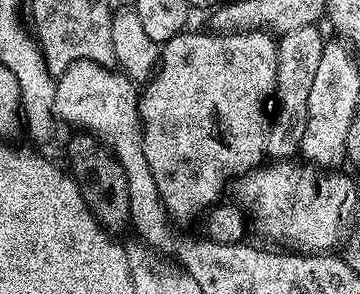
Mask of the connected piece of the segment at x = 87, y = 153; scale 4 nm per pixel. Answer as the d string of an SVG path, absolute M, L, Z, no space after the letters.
M87 132L73 134L76 135L68 142L67 165L73 180L78 184L78 192L82 192L82 200L86 200L86 208L90 208L98 224L109 232L127 227L130 216L130 184L126 180L122 164L96 135Z

